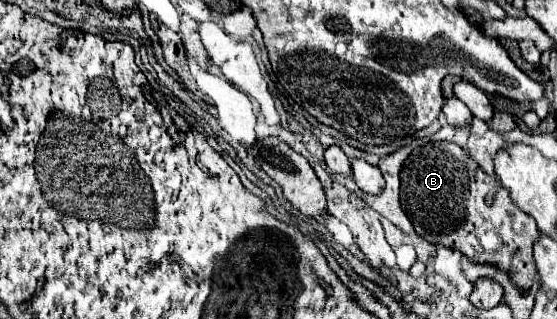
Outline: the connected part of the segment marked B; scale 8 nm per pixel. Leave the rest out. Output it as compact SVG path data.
M429 141L429 143L425 143L423 147L417 147L417 149L403 161L403 171L401 171L401 207L403 207L405 215L411 219L415 231L417 231L425 241L437 243L437 245L447 245L447 247L453 247L453 249L459 249L459 251L461 251L467 259L471 259L471 261L495 263L497 267L503 267L503 269L511 275L513 283L519 285L519 287L523 287L523 289L531 287L531 283L537 279L537 269L535 269L535 261L533 261L533 243L539 239L539 229L537 229L535 221L533 221L529 215L525 215L523 211L519 211L519 209L511 203L507 189L503 189L501 183L499 183L495 177L485 175L485 173L475 165L475 161L473 161L459 145L449 143L449 141Z

